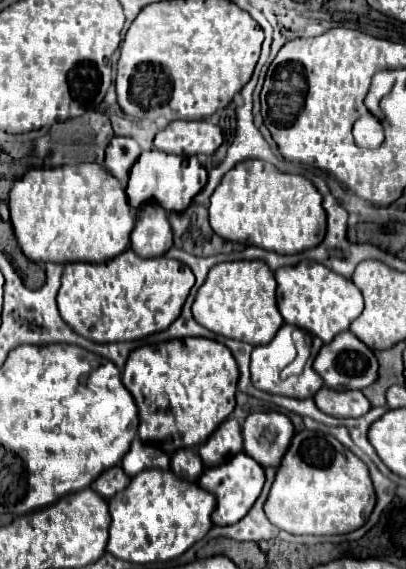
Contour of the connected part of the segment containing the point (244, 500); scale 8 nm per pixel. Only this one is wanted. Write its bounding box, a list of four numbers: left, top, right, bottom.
[198,452,264,526]

